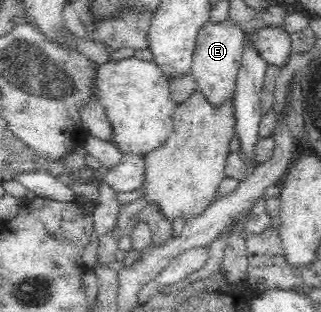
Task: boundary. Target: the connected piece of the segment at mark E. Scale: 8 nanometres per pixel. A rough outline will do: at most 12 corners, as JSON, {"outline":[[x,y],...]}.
{"outline":[[229,19],[198,34],[191,74],[213,107],[234,101],[246,33]]}

